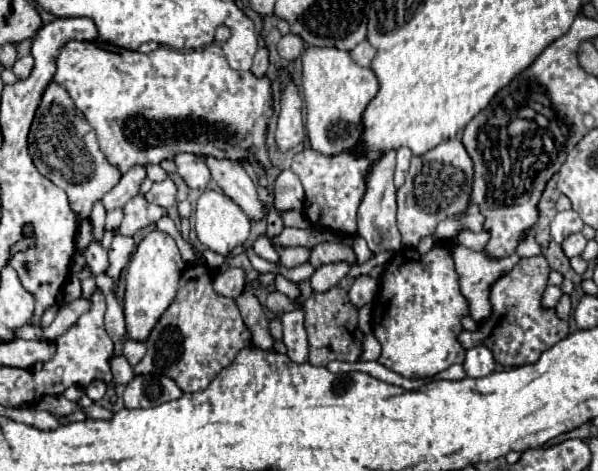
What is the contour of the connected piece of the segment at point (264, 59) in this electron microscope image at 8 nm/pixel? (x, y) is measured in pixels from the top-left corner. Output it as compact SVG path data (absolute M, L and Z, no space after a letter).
M261 47L257 53L255 53L255 61L253 61L253 67L251 67L251 73L255 77L263 77L267 73L267 67L269 67L269 51L265 47Z

